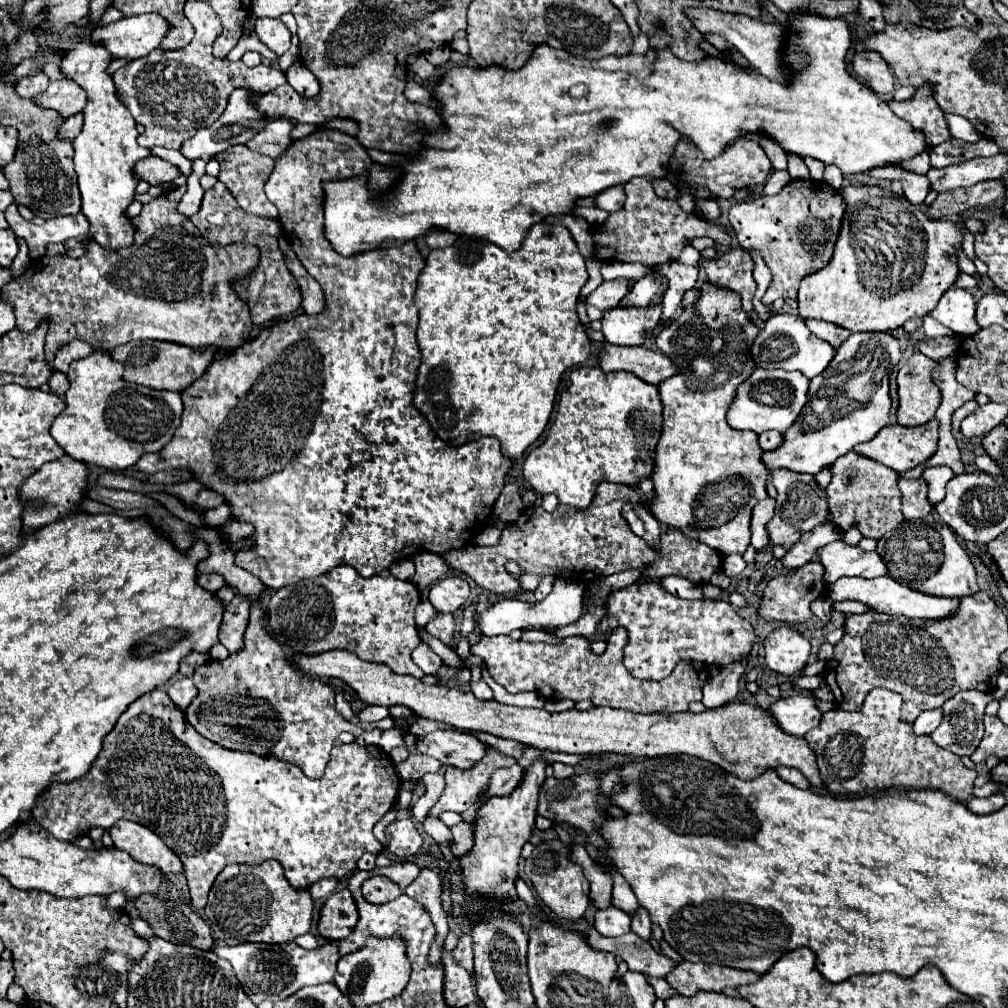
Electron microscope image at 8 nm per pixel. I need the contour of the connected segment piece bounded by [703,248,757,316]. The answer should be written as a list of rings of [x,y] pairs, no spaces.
[[[731,248],[717,260],[703,262],[711,284],[735,290],[741,294],[743,310],[751,316],[757,282],[753,280],[753,260],[741,248]]]

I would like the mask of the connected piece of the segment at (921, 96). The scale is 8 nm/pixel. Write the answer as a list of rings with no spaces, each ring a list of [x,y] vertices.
[[[929,88],[919,90],[915,98],[905,100],[905,102],[889,100],[889,108],[895,116],[907,120],[909,124],[913,124],[919,130],[925,130],[929,146],[937,146],[951,138],[945,118],[943,118],[943,112],[937,106]]]

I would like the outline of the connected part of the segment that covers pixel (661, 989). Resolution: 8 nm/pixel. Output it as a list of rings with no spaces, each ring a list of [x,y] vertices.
[[[649,978],[649,984],[655,986],[655,994],[657,994],[657,998],[661,998],[661,1000],[667,1000],[667,998],[671,998],[671,996],[677,994],[677,992],[669,986],[669,982],[667,982],[665,978]]]

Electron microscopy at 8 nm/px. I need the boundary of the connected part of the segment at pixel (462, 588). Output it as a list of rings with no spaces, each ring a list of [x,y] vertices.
[[[451,576],[431,586],[429,602],[439,612],[455,612],[467,602],[467,596],[469,596],[469,582],[465,578]]]

